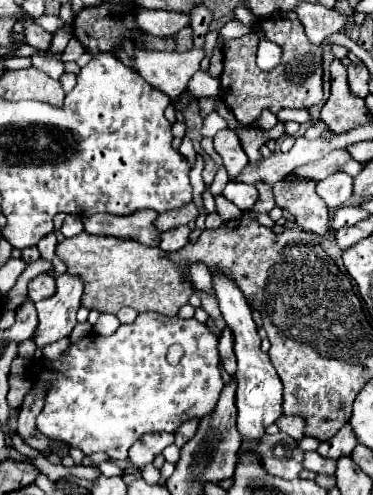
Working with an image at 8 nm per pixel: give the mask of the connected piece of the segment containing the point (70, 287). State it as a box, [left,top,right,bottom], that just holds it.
[32,275,84,349]

